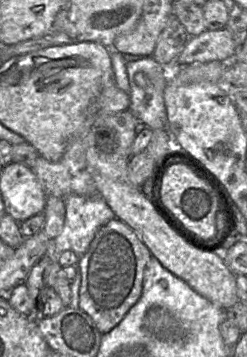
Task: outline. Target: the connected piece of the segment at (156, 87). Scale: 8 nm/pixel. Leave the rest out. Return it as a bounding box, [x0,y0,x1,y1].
[126,56,168,131]

